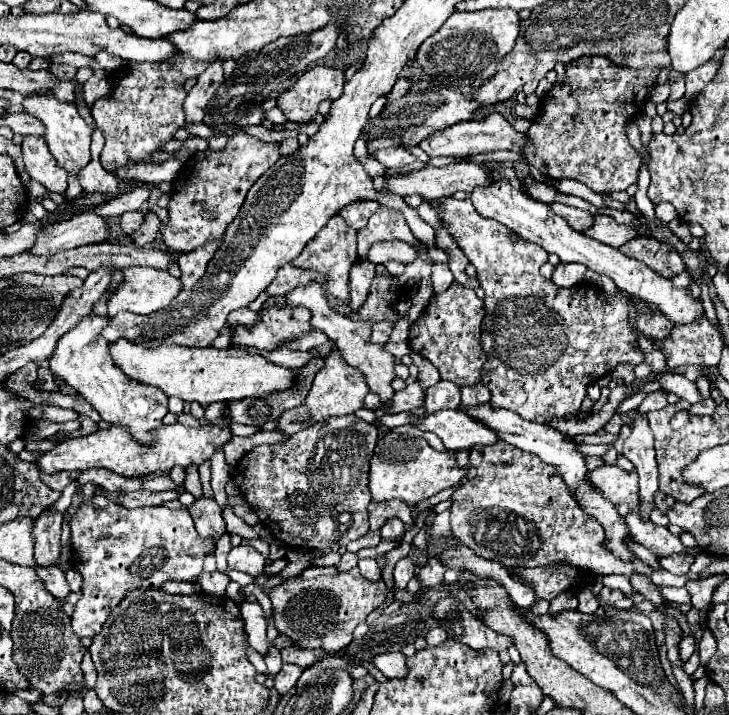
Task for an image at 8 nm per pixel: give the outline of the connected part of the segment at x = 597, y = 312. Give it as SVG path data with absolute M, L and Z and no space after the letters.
M441 197L431 199L429 205L439 213L443 227L463 249L469 263L475 265L477 281L485 291L481 347L487 353L487 363L481 383L491 391L491 407L509 409L519 417L537 423L573 417L577 415L581 401L585 399L585 389L593 379L601 379L603 375L611 373L619 363L637 365L643 361L643 355L633 349L637 337L631 333L627 323L629 309L625 295L607 295L589 283L579 283L577 287L567 289L553 287L553 283L539 273L539 267L547 261L547 251L533 243L525 243L523 239L513 243L513 231L479 215L471 199L459 201L455 197Z

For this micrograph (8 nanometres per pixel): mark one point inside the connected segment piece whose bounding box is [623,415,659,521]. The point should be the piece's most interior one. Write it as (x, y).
(638, 448)

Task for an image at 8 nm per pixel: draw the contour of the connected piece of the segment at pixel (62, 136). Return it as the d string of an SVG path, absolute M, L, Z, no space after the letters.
M27 95L23 97L23 111L37 117L43 127L45 127L45 143L49 145L51 155L57 159L57 163L61 163L61 167L67 169L67 173L79 175L81 167L85 167L91 161L91 153L89 153L89 143L91 143L91 133L93 129L89 129L89 125L79 117L75 103L69 101L59 101L53 95Z

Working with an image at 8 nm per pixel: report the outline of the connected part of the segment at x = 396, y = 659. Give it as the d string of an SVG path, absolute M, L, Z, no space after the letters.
M401 651L377 655L373 665L389 679L405 679L409 669L407 669L407 657Z

